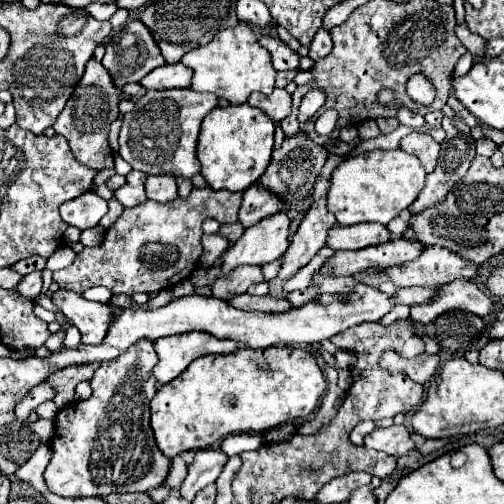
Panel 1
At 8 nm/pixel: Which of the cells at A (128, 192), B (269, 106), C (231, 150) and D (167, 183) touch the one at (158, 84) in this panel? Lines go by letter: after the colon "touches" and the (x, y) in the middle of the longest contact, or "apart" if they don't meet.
A: apart
B: apart
C: apart
D: apart

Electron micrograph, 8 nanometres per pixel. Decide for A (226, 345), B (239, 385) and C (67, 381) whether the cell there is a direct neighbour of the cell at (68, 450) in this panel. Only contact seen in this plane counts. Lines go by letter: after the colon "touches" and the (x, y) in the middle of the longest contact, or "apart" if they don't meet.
A: touches (155, 365)
B: touches (151, 427)
C: touches (94, 372)

